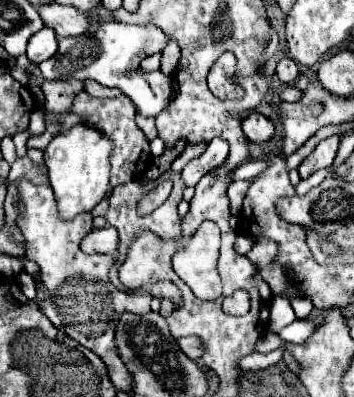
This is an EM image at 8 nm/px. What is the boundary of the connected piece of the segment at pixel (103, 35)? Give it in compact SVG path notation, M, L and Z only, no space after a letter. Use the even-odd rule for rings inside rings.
M100 22L98 30L94 32L94 36L82 36L82 38L58 38L58 52L36 64L40 74L46 80L96 80L102 86L108 88L120 88L136 106L136 110L144 116L158 116L170 102L170 78L162 72L138 72L138 64L156 52L162 52L166 46L168 38L162 34L162 30L154 28L152 24L146 26L132 26L132 24L122 24L122 22Z

